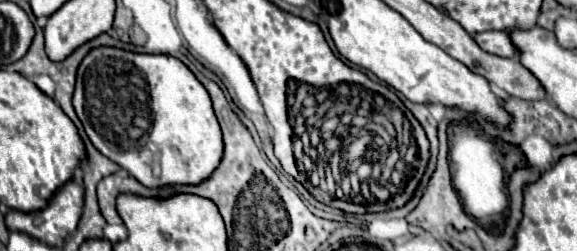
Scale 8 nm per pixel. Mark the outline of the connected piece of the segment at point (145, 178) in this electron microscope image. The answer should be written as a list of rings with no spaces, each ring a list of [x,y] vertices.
[[[94,48],[78,68],[74,110],[92,144],[146,188],[166,188],[176,184],[196,186],[212,176],[224,154],[222,132],[206,88],[174,56]]]

